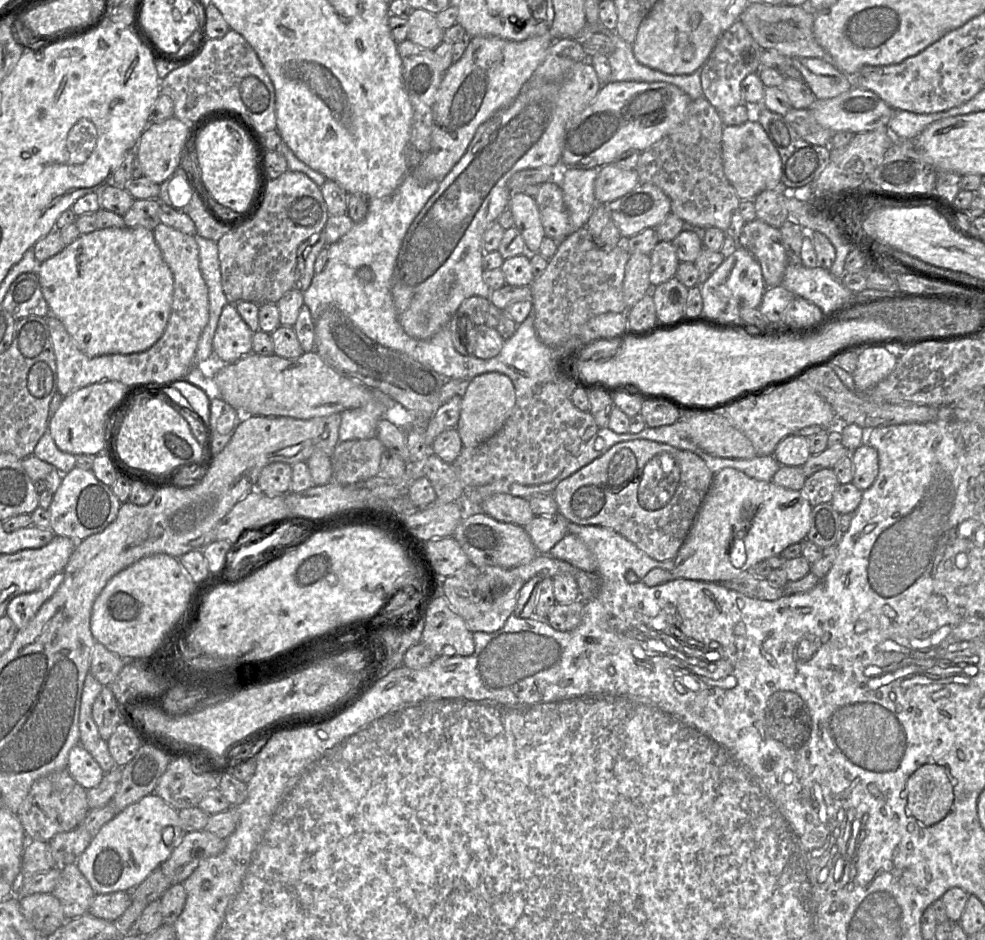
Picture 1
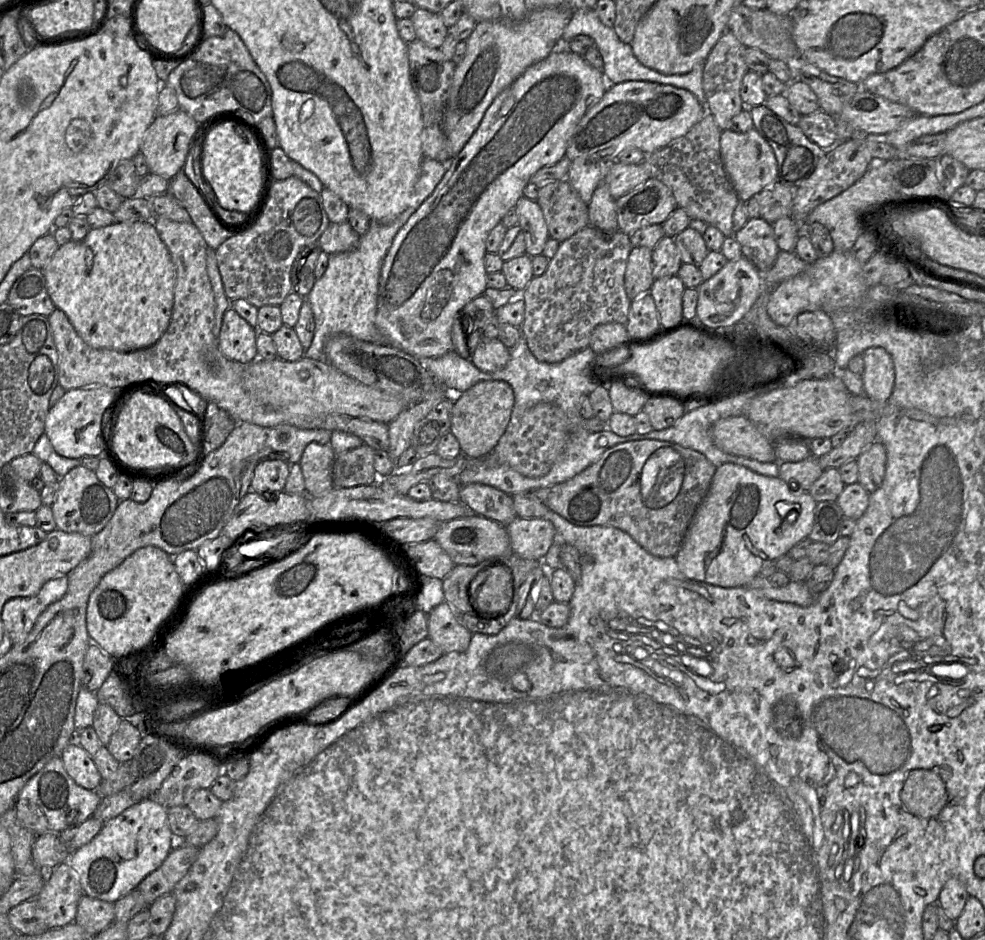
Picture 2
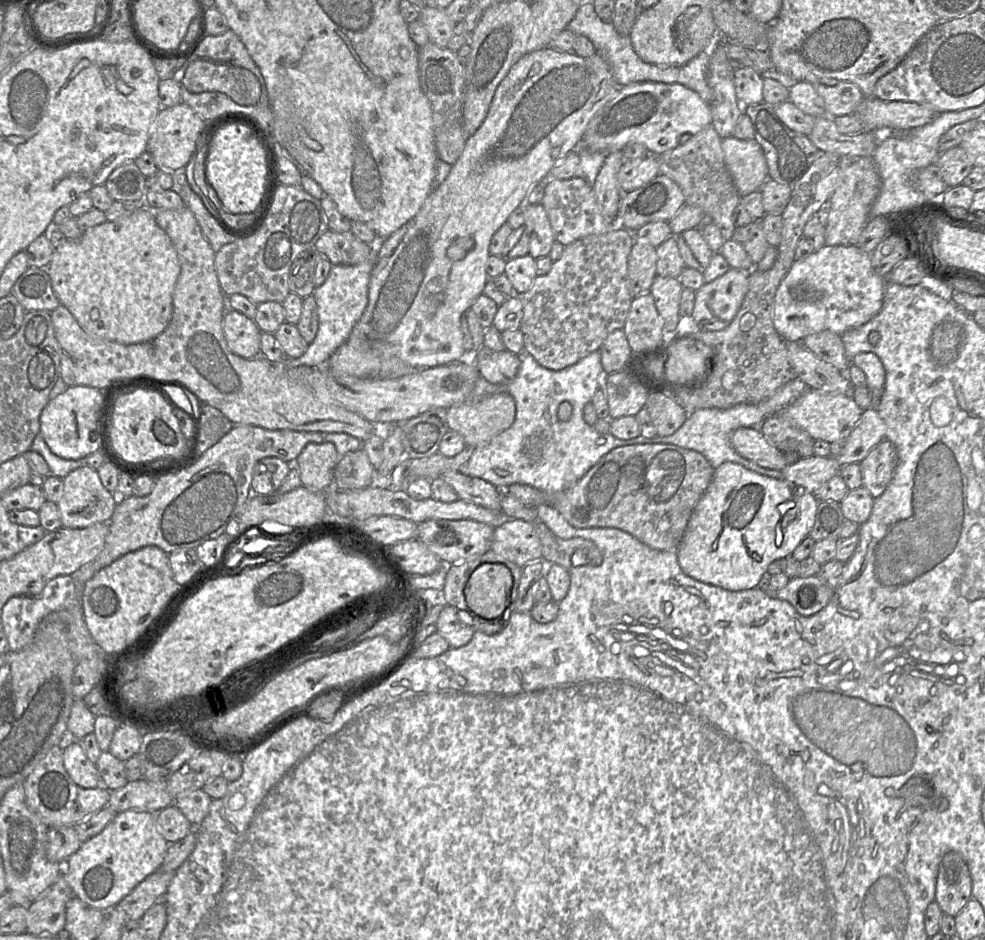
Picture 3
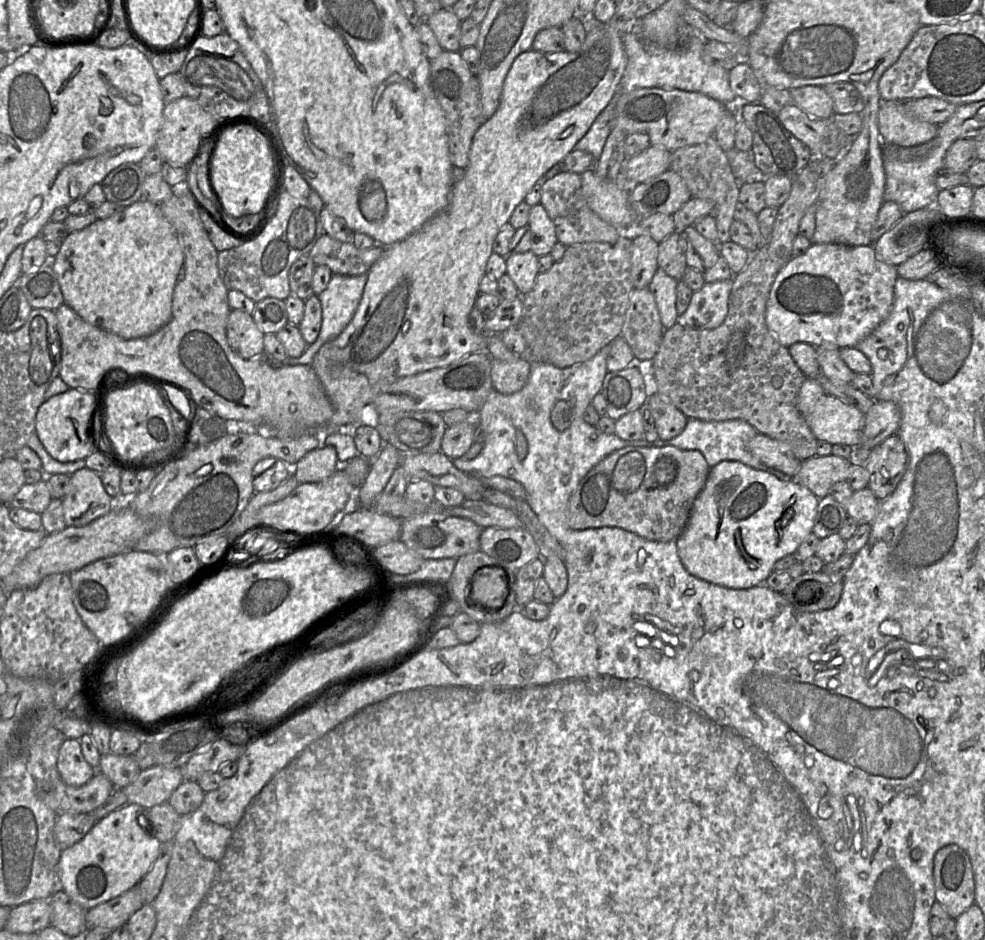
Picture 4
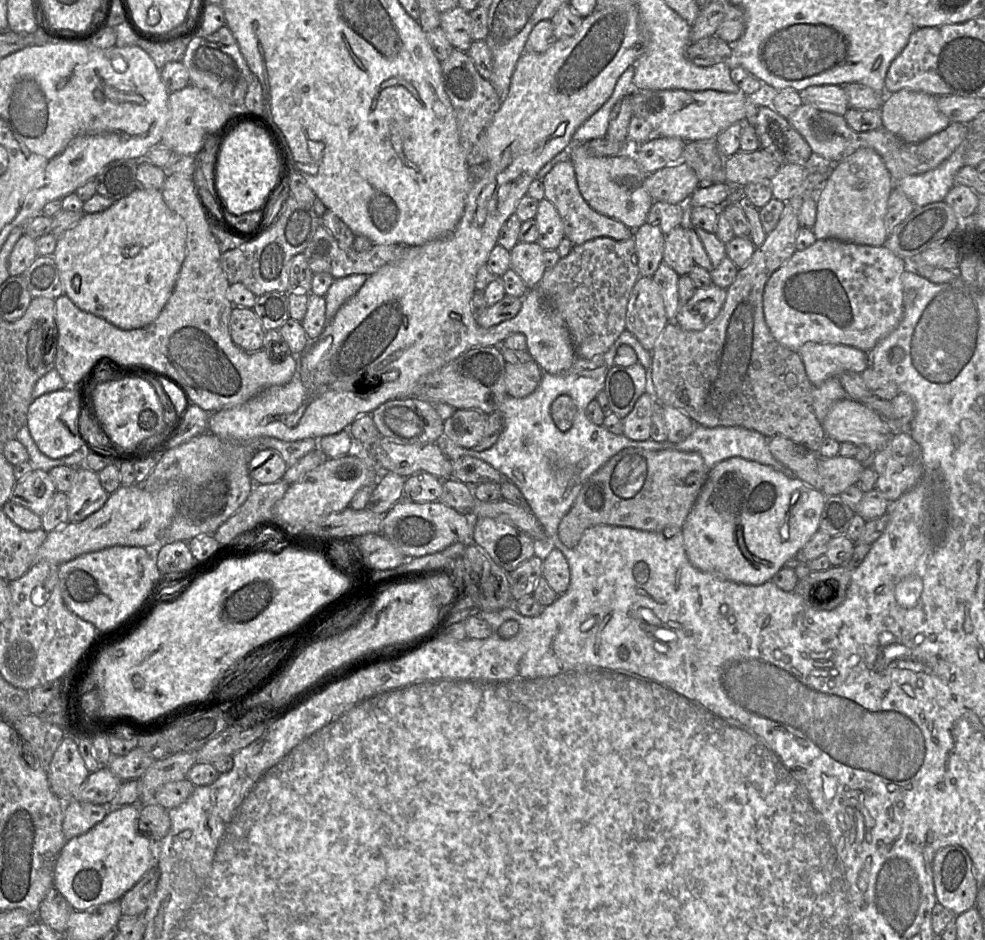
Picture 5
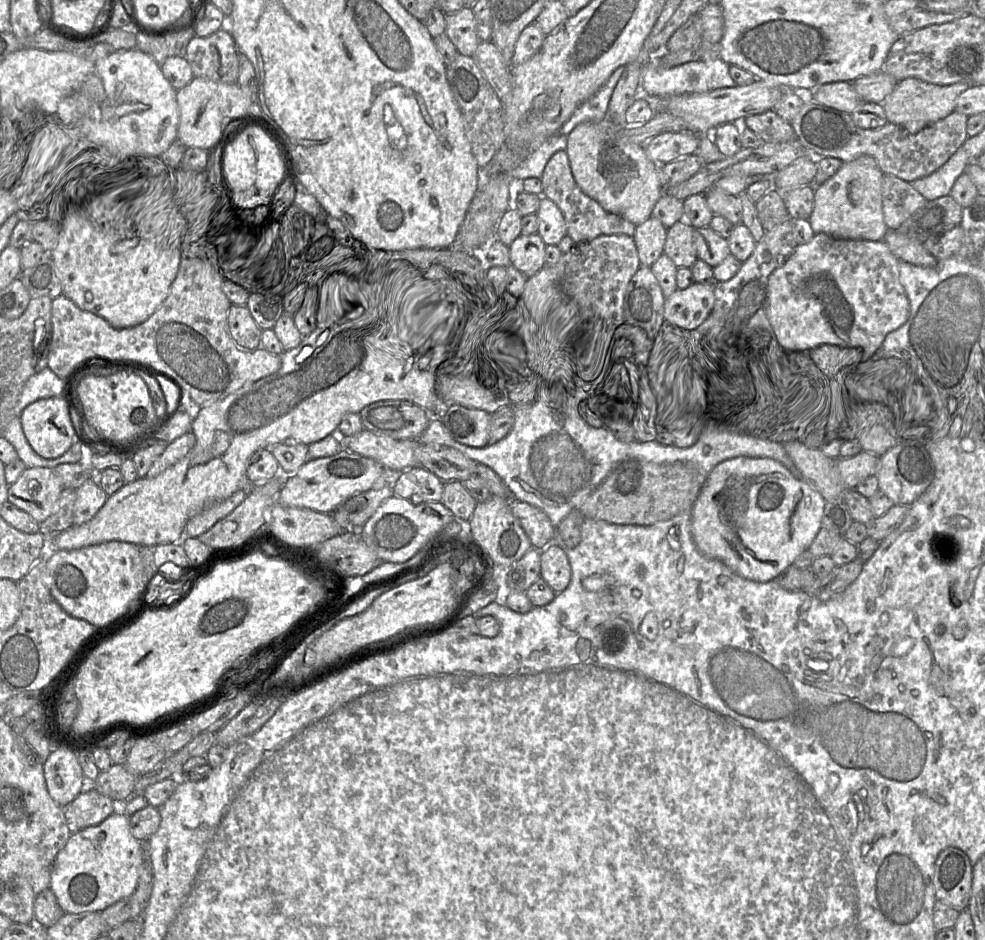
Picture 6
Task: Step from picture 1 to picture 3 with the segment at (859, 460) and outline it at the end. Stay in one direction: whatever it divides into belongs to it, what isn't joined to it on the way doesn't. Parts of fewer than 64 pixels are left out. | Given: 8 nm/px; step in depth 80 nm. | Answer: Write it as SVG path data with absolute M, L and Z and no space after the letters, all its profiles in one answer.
M887 439L874 447L860 464L863 485L874 499L880 497L890 484L898 456L895 446Z

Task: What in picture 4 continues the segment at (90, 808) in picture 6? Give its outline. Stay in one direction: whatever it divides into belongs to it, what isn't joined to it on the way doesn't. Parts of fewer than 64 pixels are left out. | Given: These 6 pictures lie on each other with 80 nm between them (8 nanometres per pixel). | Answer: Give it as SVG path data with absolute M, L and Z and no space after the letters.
M64 813L57 817L54 835L64 850L80 841L94 826L95 818L88 813Z

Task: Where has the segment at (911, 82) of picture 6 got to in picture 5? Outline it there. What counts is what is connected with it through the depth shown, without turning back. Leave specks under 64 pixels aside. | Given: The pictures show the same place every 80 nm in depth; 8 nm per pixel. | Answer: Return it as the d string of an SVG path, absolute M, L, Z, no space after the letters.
M908 89L887 94L880 110L882 127L909 143L923 141L950 124L949 119L938 109L937 96Z

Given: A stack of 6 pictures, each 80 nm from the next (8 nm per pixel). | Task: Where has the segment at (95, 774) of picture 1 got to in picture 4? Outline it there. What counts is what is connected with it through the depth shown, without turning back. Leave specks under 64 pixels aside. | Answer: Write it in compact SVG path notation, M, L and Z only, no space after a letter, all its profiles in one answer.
M67 738L59 749L57 769L62 780L69 786L79 787L89 782L95 769L83 756L78 739Z

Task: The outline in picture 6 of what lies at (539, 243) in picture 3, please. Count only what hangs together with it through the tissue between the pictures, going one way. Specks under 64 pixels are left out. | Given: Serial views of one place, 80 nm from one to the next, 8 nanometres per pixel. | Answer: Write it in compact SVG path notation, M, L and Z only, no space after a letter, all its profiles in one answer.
M541 197L538 218L538 234L546 245L558 245L567 235L564 216L558 206L548 198Z

